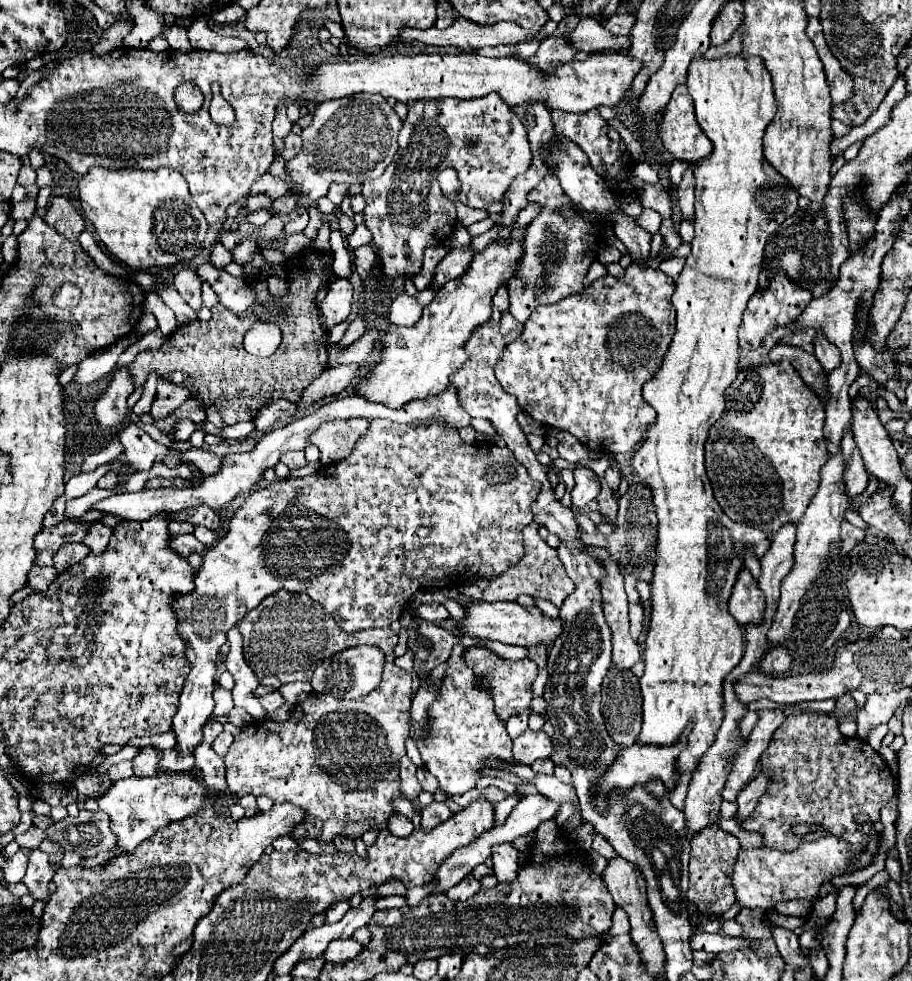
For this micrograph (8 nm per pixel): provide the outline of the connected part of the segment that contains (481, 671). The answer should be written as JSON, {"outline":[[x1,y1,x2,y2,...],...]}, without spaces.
{"outline":[[468,649,464,653,468,667,472,667,476,671,476,675,486,683,486,687,490,689,490,695,494,699,496,705,496,713,500,715,502,721,508,721,508,717,518,715,528,711,528,705,532,701,532,683,538,675,538,667,534,661,530,659,522,659,522,661,506,661,500,659,498,655,484,651,484,649]]}

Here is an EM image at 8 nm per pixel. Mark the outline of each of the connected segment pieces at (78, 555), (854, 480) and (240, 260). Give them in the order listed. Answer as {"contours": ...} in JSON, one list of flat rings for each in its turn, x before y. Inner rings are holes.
{"contours":[[[66,543,54,553,54,569,56,571,66,571,80,559,84,559,90,553,90,549,84,543]],[[846,433,844,435,844,441,842,441,842,455,844,455,844,487,846,487,846,495,848,497,856,497,860,493,864,493,866,485,868,485,868,473,866,473,866,467,864,467,864,461,862,461,862,455,860,451,856,449,856,443,854,443,854,437,852,433]],[[242,241,240,245,236,245,230,253,232,253,232,261,238,265,246,265,252,259,252,253,256,251,256,243,252,241]]]}

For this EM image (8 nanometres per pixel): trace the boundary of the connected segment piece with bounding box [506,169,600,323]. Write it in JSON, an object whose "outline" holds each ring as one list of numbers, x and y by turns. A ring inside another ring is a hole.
{"outline":[[548,169,544,181,540,181,530,193,528,203,536,203,540,207,538,215,524,229,522,241,522,257,516,261,514,277,508,281,510,295,510,313,524,323,530,313,540,305,552,305,562,301,568,295,576,295,584,291,584,277,590,265,596,261,600,237,596,233,596,213,588,213,574,205,568,195,562,191,556,173],[562,207,570,207,576,211,576,217,562,217]]}

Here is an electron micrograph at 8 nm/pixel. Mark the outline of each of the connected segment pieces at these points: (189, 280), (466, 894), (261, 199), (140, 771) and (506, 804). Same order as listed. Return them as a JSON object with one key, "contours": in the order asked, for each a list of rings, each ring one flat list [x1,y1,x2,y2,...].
{"contours":[[[178,269,174,273,174,287,182,295,182,299,192,307,200,309,202,307,202,291,200,291,200,279,194,273,194,269]],[[468,875,468,877,464,877,464,881,460,881,456,887,452,887,452,889,448,889,448,897,452,899,452,901,466,901,466,899,470,899,472,895,476,895,478,891,480,891,480,881,476,879,476,877,472,877,472,875]],[[254,195,254,197,250,197,248,199,248,203,246,203,246,211,258,211,258,209,268,209,270,211,270,205,272,203,272,199,270,197,266,197,266,195]],[[152,745,142,747,140,755,134,759,134,775,136,777,152,777,158,771,158,761,162,759,162,753,158,753]],[[514,793,514,795,508,795,504,801,500,801,496,807,494,807,494,817,496,817,496,823,494,823,494,827,496,825,502,825,504,821,506,821,506,817,512,813,512,809,518,805,518,801,522,799,524,795,520,795,520,793]]]}

